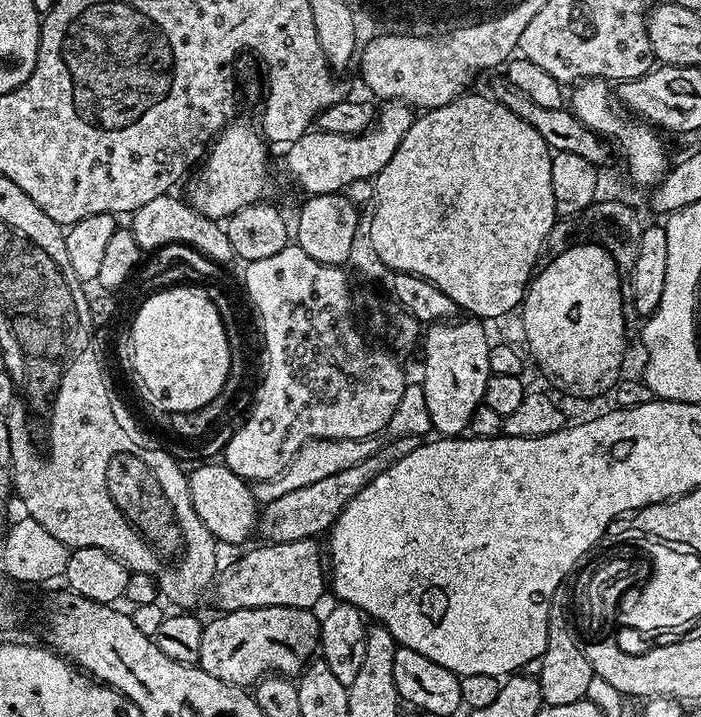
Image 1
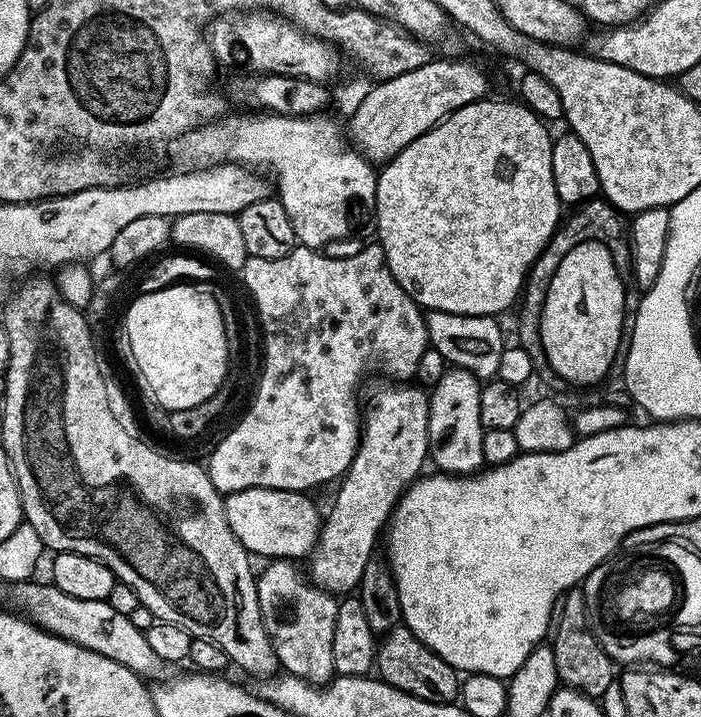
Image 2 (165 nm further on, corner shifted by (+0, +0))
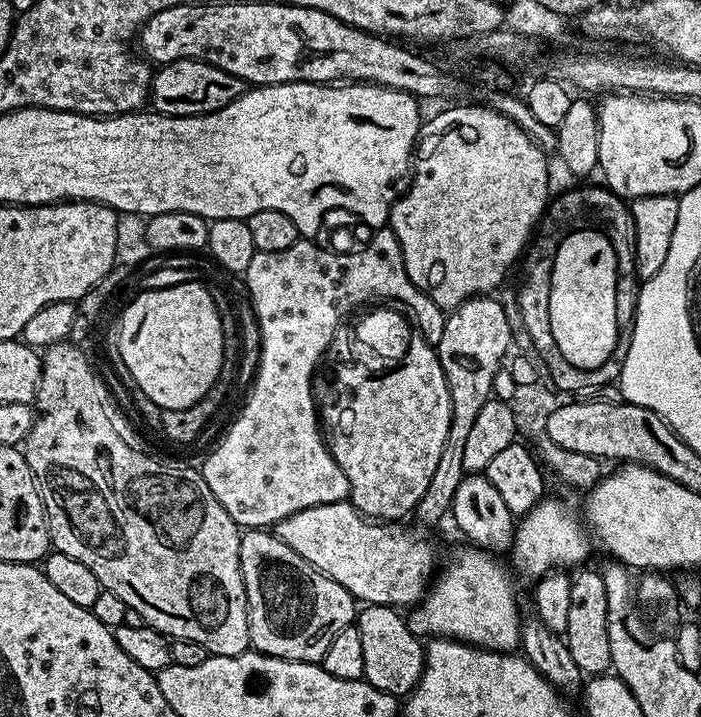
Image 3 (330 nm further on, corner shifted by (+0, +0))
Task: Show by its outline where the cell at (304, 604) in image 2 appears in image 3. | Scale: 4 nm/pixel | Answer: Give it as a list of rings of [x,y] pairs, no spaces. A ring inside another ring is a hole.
[[[248,530],[241,535],[240,569],[242,570],[244,589],[246,590],[246,598],[248,599],[248,638],[251,647],[255,651],[265,652],[267,656],[277,656],[283,660],[297,660],[298,662],[306,662],[307,664],[323,661],[326,650],[330,650],[330,642],[334,642],[334,637],[341,630],[346,630],[346,626],[353,624],[358,615],[358,601],[355,596],[351,596],[341,584],[334,582],[334,578],[330,578],[326,574],[319,572],[314,566],[310,566],[310,562],[306,562],[306,558],[302,558],[302,554],[294,554],[294,550],[290,550],[290,546],[286,546],[286,542],[279,540],[271,531]]]

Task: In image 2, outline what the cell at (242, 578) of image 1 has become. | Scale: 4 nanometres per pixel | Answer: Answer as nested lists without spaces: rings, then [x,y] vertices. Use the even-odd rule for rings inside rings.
[[[392,382],[389,388],[384,388],[372,400],[369,408],[362,412],[362,431],[360,444],[352,459],[352,465],[339,481],[340,489],[336,492],[336,501],[332,509],[326,512],[320,529],[320,539],[316,541],[315,548],[310,553],[307,561],[308,572],[313,584],[323,588],[325,592],[333,594],[352,594],[359,589],[360,579],[366,566],[374,559],[372,552],[376,548],[376,539],[381,539],[386,525],[393,519],[392,511],[400,500],[400,495],[412,484],[412,479],[424,468],[424,460],[429,459],[428,450],[428,409],[429,393],[420,388],[408,388],[407,383]]]

